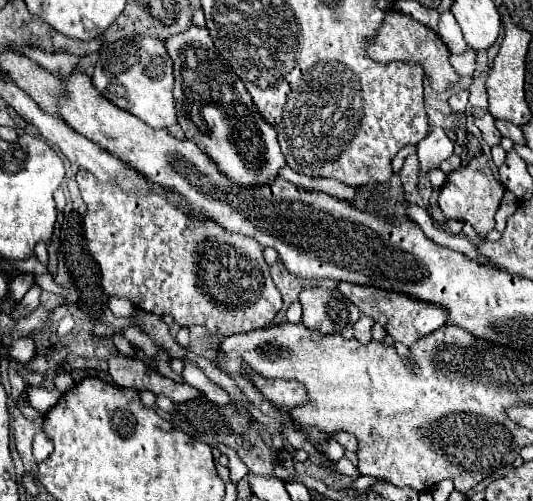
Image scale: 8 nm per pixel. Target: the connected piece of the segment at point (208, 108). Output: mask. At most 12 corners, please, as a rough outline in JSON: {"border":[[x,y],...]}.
{"border":[[206,28],[164,40],[186,140],[234,184],[286,166]]}

